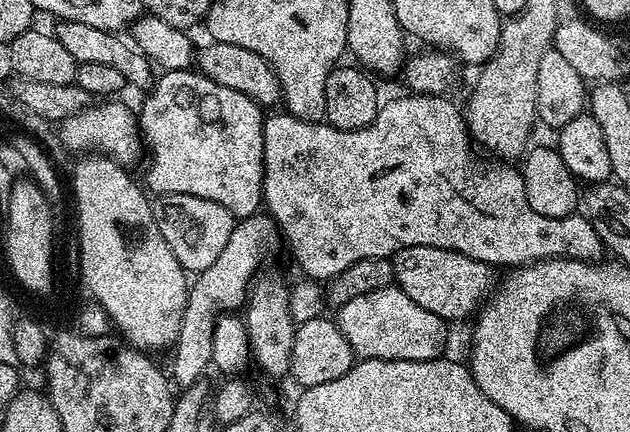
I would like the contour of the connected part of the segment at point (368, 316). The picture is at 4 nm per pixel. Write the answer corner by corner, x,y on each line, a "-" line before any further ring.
395,285
354,296
350,304
339,307
334,321
342,336
350,344
357,359
377,358
378,360
430,360
445,353
444,341
448,334
444,331
445,319
426,312
419,304
414,304
406,292

